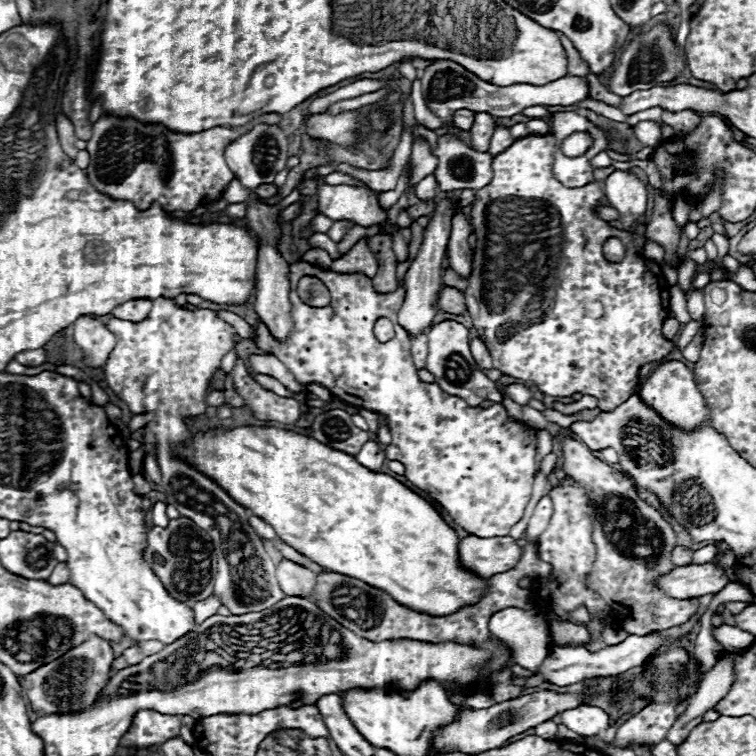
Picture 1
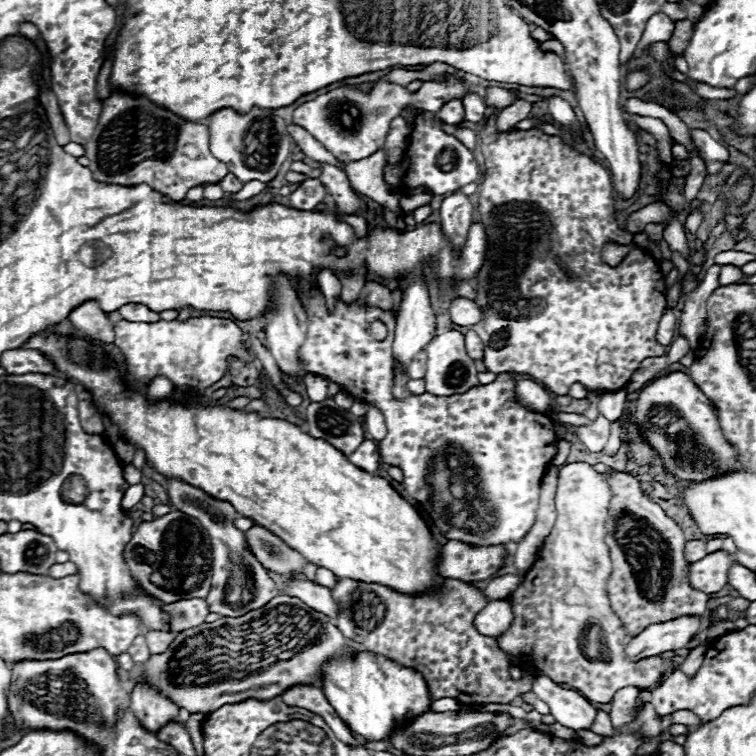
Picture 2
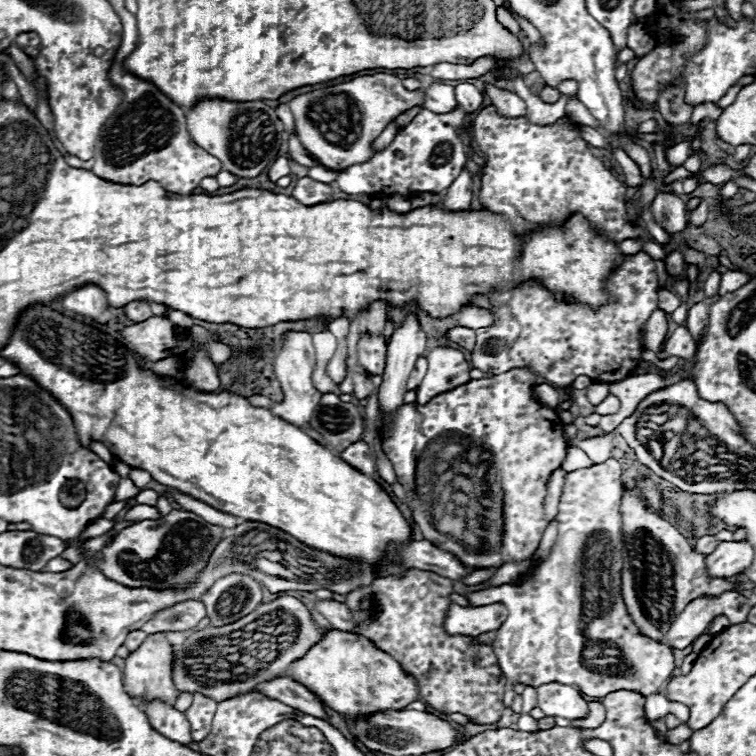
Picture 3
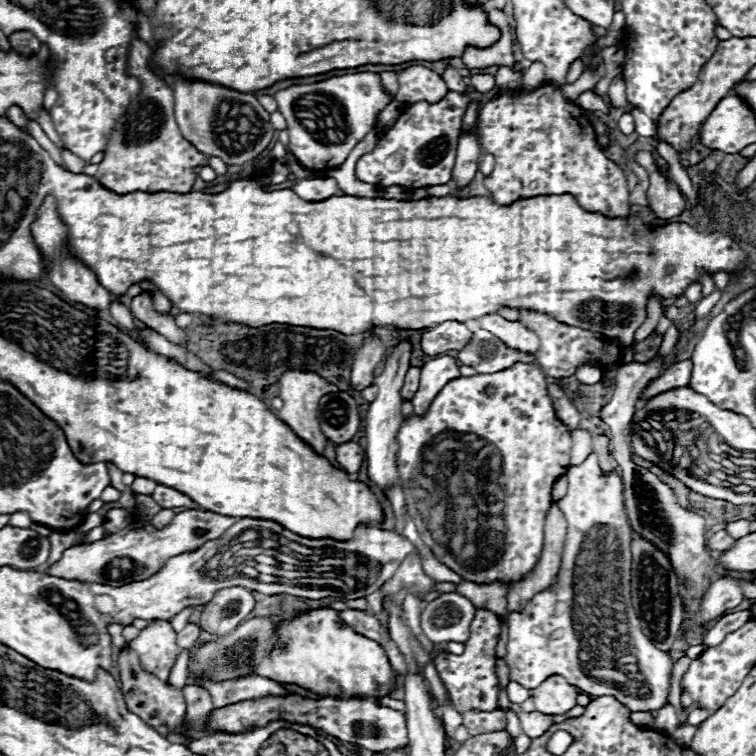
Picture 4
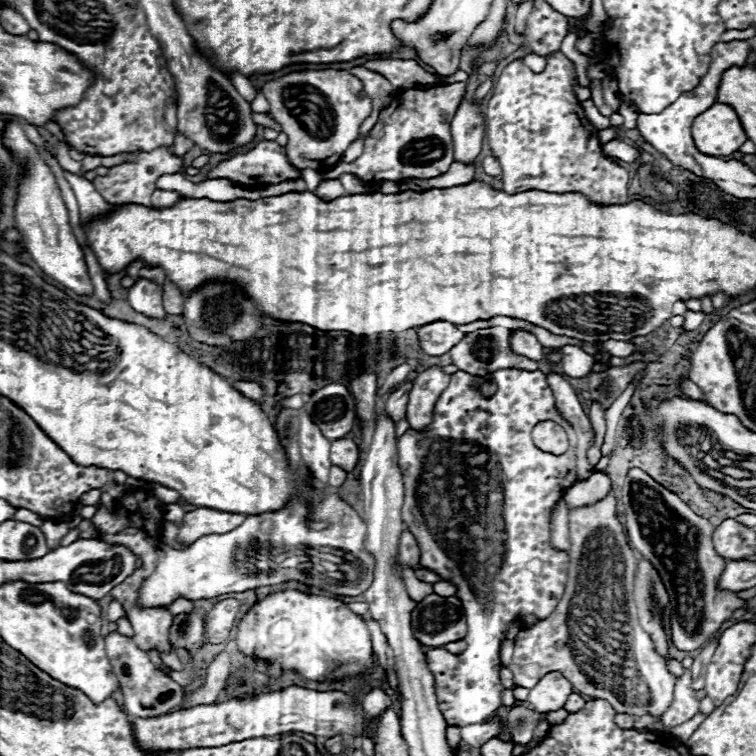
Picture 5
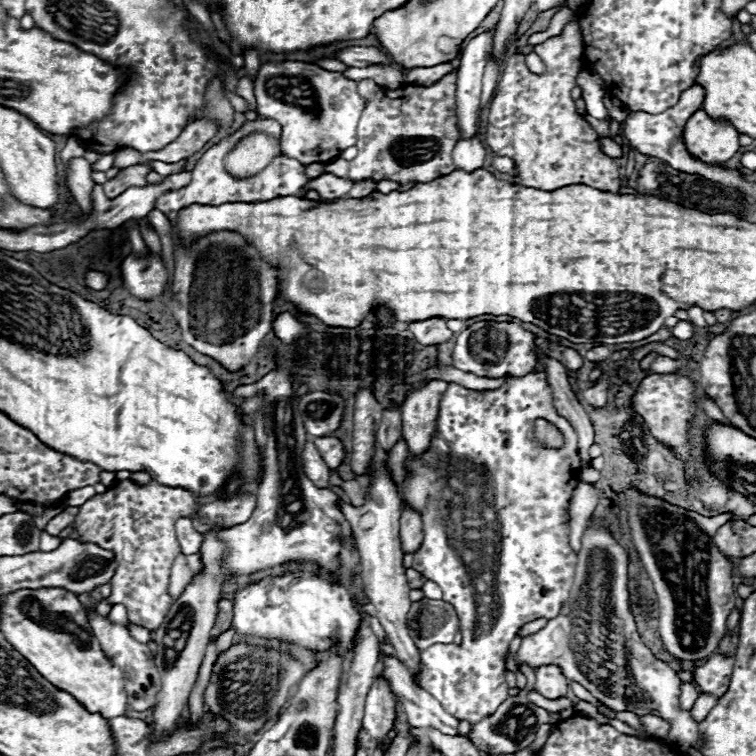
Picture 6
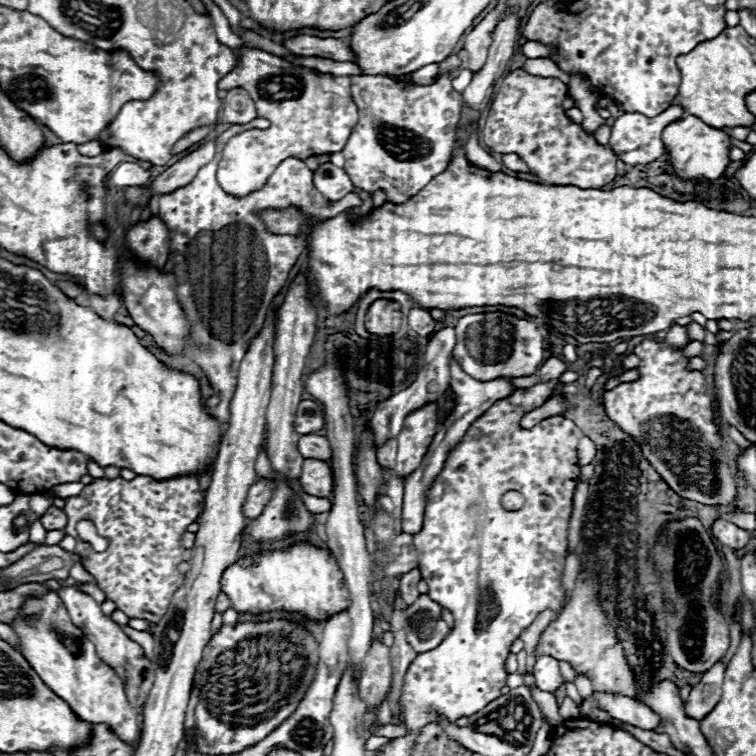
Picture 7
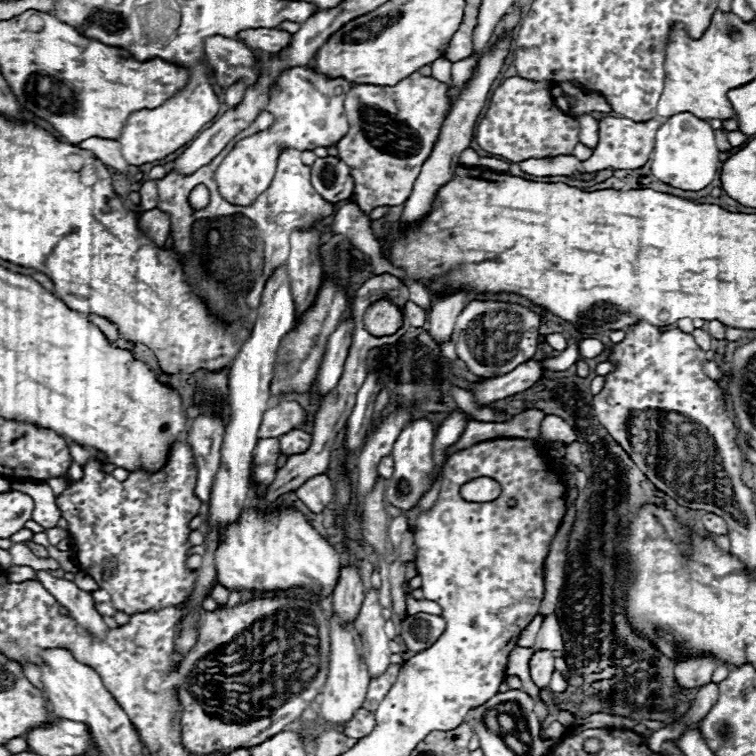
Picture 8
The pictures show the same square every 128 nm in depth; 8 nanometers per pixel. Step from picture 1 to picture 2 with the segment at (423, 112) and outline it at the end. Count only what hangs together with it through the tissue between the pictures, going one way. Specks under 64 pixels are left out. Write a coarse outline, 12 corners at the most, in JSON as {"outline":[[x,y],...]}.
{"outline":[[461,124],[441,127],[446,133],[456,136],[464,146],[474,152],[476,135]]}

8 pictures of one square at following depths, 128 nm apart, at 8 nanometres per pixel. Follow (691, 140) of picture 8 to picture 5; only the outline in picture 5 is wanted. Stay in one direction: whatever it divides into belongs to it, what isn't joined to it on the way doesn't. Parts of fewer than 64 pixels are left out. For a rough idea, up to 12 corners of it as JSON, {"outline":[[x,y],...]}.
{"outline":[[720,102],[694,120],[702,154],[738,152],[748,140],[734,108]]}

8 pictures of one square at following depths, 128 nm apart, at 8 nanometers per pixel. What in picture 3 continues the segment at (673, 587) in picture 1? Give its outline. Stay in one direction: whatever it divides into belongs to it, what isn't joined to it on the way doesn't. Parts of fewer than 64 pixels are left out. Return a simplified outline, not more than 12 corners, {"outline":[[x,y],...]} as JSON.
{"outline":[[720,542],[704,560],[708,576],[730,578],[750,566],[748,542]]}

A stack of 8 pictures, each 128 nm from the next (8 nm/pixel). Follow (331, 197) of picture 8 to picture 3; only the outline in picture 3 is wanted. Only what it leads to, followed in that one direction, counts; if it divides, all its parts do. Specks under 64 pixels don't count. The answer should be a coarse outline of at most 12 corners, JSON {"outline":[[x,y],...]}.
{"outline":[[300,178],[292,196],[306,206],[326,202],[330,184]]}

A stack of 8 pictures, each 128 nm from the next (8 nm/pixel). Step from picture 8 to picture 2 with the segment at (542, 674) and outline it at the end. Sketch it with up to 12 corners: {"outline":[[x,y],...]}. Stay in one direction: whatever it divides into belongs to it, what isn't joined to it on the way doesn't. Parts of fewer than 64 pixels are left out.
{"outline":[[536,676],[532,692],[566,728],[588,730],[598,710],[576,690]]}

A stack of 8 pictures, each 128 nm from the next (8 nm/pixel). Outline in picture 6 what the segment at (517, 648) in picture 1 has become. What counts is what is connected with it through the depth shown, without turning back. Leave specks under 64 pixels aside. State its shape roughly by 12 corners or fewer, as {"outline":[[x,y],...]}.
{"outline":[[412,602],[408,626],[418,650],[450,644],[460,630],[452,604]]}

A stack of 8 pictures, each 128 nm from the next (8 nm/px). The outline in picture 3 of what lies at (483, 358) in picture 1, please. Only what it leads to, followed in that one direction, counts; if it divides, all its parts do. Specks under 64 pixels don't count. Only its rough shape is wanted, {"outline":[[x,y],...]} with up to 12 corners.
{"outline":[[456,326],[448,330],[450,342],[472,350],[476,334],[472,328]]}

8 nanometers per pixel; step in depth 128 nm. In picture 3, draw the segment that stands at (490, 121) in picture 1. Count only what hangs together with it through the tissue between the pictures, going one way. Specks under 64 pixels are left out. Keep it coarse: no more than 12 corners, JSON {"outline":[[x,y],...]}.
{"outline":[[458,84],[456,100],[466,114],[482,106],[484,94],[472,84]]}

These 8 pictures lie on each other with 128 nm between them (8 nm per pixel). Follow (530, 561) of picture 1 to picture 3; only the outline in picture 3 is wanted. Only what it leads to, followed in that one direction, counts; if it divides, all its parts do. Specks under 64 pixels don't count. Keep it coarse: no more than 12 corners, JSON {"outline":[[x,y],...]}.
{"outline":[[410,568],[346,594],[354,632],[446,714],[496,724],[498,658],[450,636],[450,578]]}

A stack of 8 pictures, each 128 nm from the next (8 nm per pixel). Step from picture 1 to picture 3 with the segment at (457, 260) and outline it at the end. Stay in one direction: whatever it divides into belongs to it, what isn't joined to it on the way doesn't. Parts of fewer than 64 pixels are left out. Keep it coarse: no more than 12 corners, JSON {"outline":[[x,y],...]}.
{"outline":[[464,168],[444,192],[442,208],[468,210],[474,180]]}

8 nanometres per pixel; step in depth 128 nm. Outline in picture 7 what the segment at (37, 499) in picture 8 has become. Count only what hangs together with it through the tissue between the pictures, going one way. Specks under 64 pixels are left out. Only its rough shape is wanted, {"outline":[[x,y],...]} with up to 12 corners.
{"outline":[[48,508],[42,516],[46,530],[64,530],[66,512]]}

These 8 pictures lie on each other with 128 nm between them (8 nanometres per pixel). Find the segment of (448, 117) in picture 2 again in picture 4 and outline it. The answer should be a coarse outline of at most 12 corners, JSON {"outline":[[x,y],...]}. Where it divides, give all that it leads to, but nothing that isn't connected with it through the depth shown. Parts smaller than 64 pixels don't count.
{"outline":[[422,66],[398,72],[396,100],[434,104],[448,92],[442,76]]}

